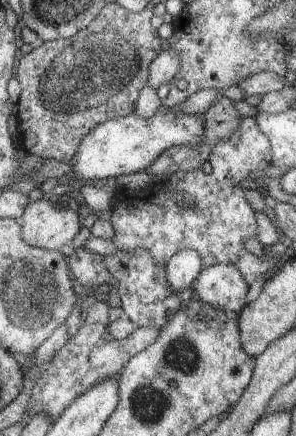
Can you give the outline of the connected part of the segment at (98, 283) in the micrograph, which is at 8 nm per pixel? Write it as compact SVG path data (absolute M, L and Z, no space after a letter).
M82 245L71 254L71 267L75 279L78 279L81 285L91 291L90 299L93 295L97 295L98 299L110 305L111 322L125 316L121 298L113 288L113 282L106 268L104 256L88 250Z

